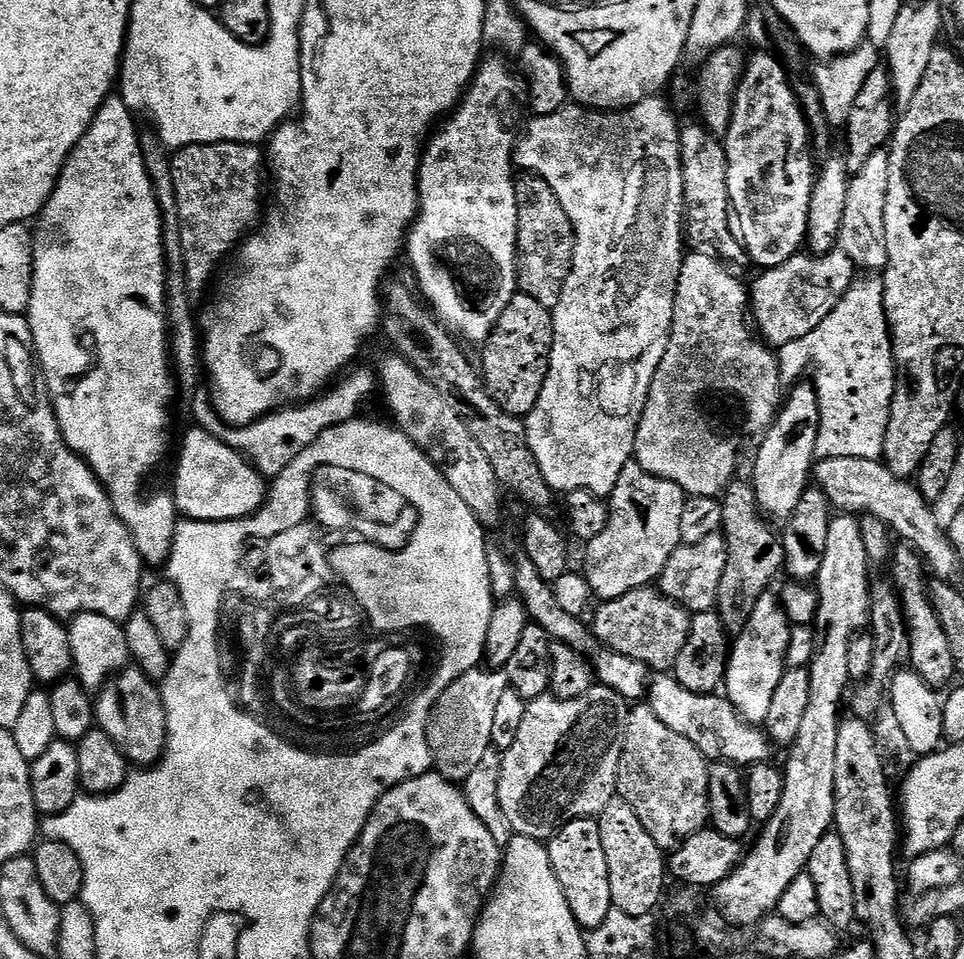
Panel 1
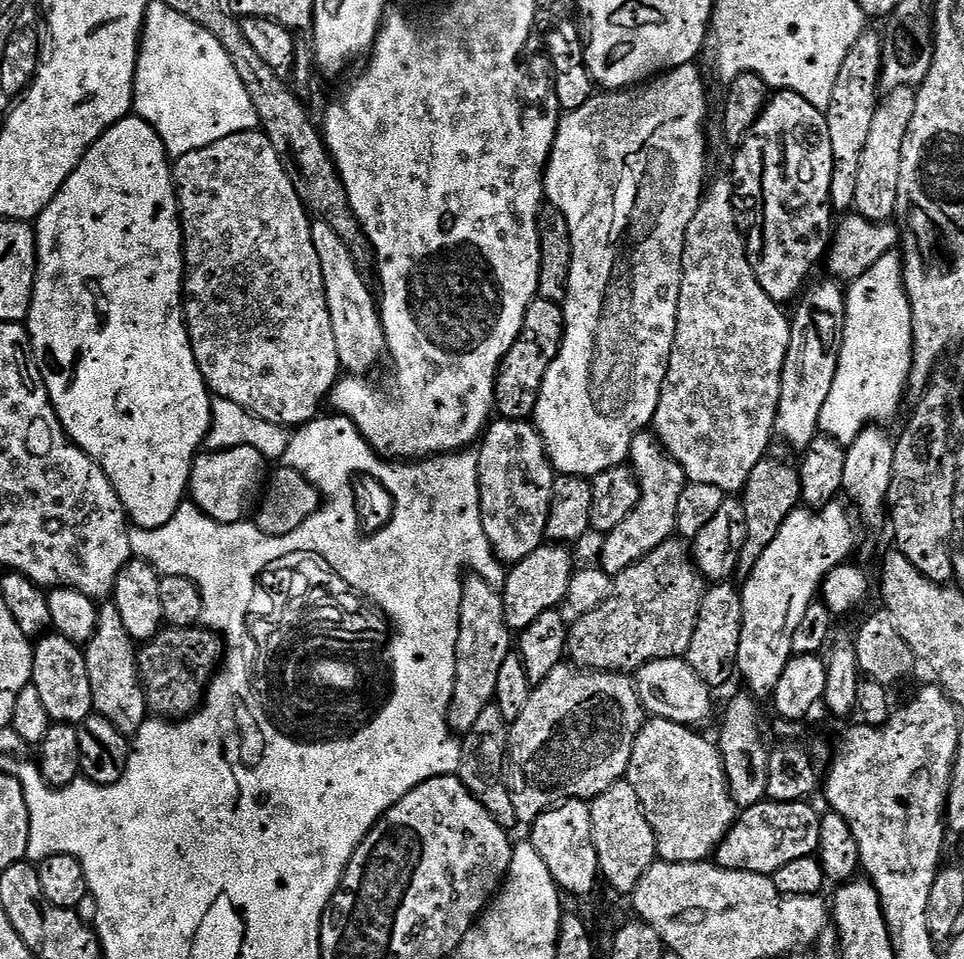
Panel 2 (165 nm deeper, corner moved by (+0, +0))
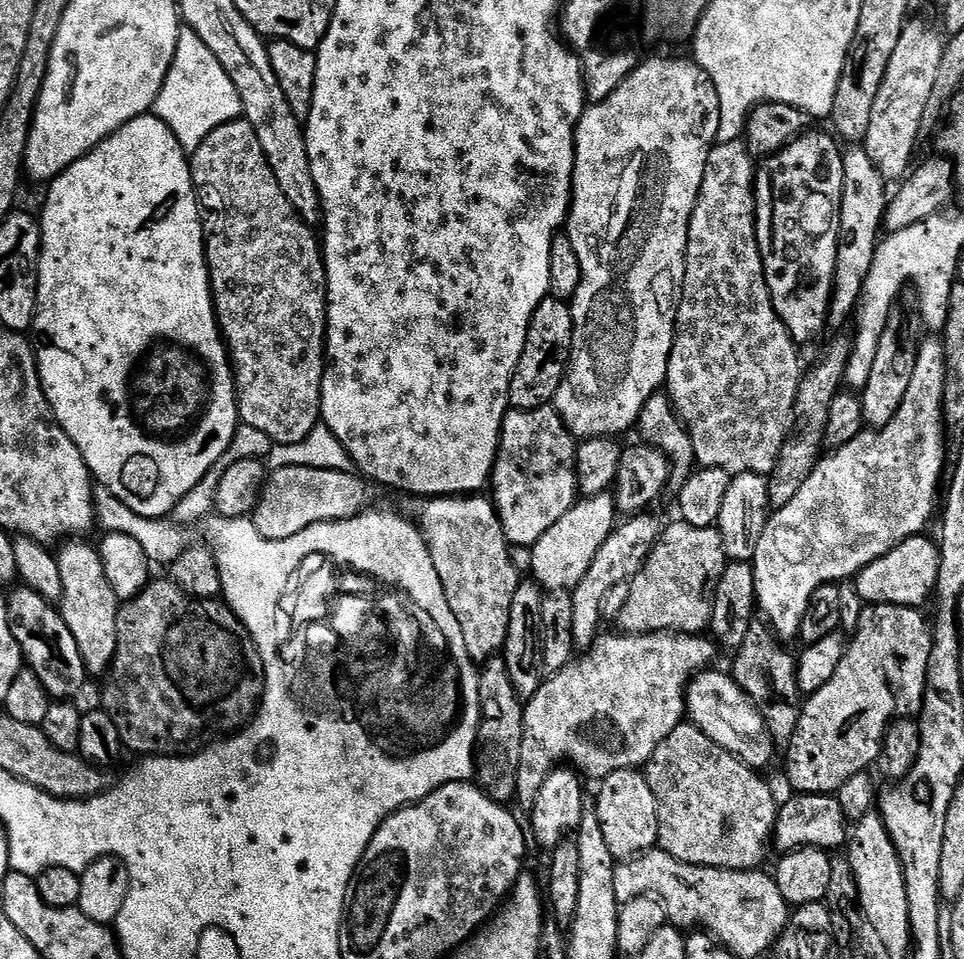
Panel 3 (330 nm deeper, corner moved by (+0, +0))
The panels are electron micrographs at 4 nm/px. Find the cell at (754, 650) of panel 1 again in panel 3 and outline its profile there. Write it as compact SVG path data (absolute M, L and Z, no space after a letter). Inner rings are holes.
M930 338L921 346L920 352L915 353L916 369L910 378L910 390L906 390L906 398L902 406L898 406L898 414L890 418L890 422L879 430L865 430L854 438L854 442L846 442L846 446L835 449L831 454L825 455L820 463L816 465L814 474L806 478L806 483L802 485L802 490L786 506L775 509L769 515L768 526L765 528L762 538L756 547L756 558L754 567L756 570L756 603L763 619L770 625L772 631L781 641L796 640L800 635L800 627L804 622L804 616L811 605L812 595L823 584L836 584L837 582L847 581L855 577L864 567L870 566L876 559L882 558L888 552L898 547L904 540L911 536L921 535L925 531L924 527L932 520L932 511L937 511L936 495L941 495L940 475L944 472L944 444L946 445L946 433L943 418L943 387L946 386L947 362L944 359L944 346L939 339Z

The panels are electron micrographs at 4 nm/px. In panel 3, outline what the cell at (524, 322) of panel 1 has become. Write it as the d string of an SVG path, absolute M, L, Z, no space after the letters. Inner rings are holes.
M543 300L534 310L534 314L528 323L526 334L526 346L522 350L522 358L518 358L518 366L512 375L512 385L508 391L508 403L513 409L525 412L535 408L543 408L555 401L560 383L568 371L568 362L572 358L572 310L563 300Z

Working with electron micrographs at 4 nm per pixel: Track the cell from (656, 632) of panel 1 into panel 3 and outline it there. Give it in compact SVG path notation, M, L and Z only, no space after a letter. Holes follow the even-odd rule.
M675 522L663 529L660 540L648 555L644 569L630 581L630 598L618 619L619 631L634 636L647 636L650 632L691 632L700 634L712 623L712 603L716 587L730 563L719 527L703 528Z

